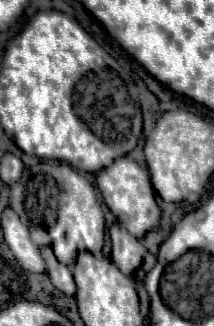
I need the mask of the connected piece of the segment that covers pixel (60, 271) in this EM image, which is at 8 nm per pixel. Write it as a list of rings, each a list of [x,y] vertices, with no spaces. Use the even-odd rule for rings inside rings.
[[[44,246],[44,248],[42,248],[42,258],[44,258],[44,262],[46,262],[46,274],[50,276],[52,284],[54,284],[60,292],[64,292],[64,294],[68,294],[68,296],[74,296],[76,286],[74,286],[74,280],[72,280],[72,272],[70,272],[64,264],[60,264],[60,262],[56,260],[56,256],[54,256],[54,252],[52,252],[50,246]]]

